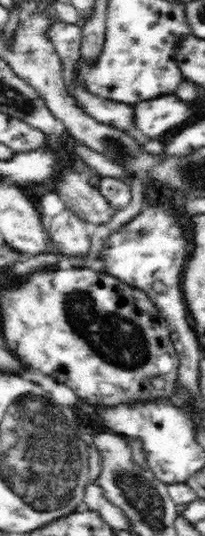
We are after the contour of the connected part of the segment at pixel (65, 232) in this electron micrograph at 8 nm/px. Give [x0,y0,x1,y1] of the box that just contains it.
[49,208,92,258]

